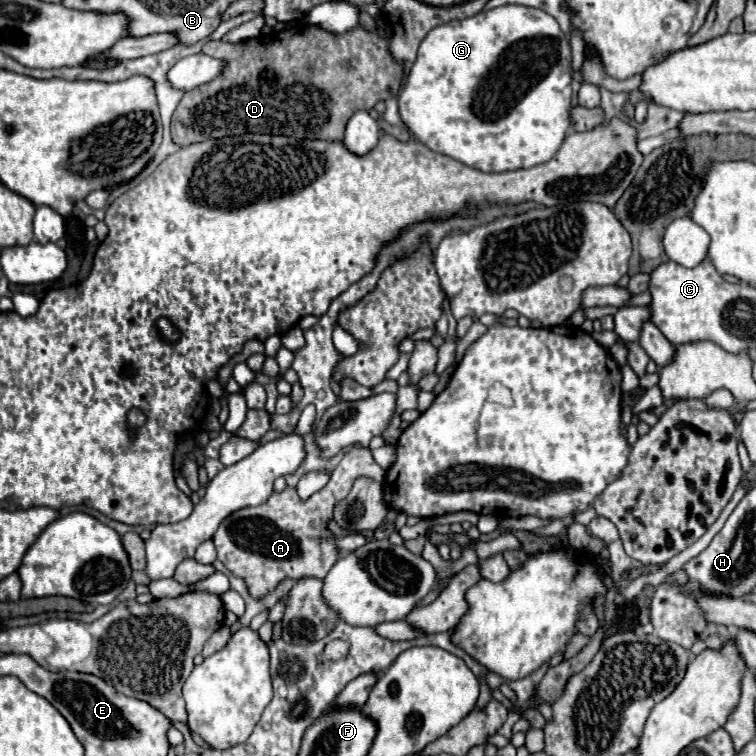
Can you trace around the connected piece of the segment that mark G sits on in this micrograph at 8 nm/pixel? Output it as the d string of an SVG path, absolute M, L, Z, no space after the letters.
M504 5L434 27L420 43L418 57L398 95L398 107L402 123L428 149L484 173L502 173L534 167L556 155L570 127L570 81L570 45L556 19L540 9Z

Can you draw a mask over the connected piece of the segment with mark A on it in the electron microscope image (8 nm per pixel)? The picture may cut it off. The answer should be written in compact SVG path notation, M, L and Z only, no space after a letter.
M352 447L334 469L328 485L316 491L310 499L302 501L294 487L286 487L282 493L274 491L270 499L262 505L244 507L228 515L228 519L220 523L216 535L212 537L218 559L236 577L244 579L248 593L254 599L266 597L288 577L322 579L340 555L340 549L336 547L336 537L328 529L328 521L332 521L336 505L348 497L352 483L362 475L382 481L384 469L372 459L368 447Z

